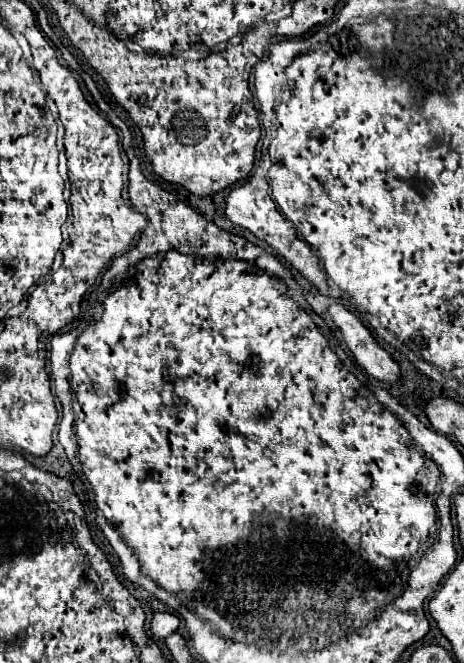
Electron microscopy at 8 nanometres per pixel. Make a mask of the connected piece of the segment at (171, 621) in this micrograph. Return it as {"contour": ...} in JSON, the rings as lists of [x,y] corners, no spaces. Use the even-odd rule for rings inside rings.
{"contour":[[[169,612],[153,614],[151,634],[155,640],[165,640],[169,634],[177,632],[177,626],[179,626],[179,618],[175,614],[169,614]]]}

